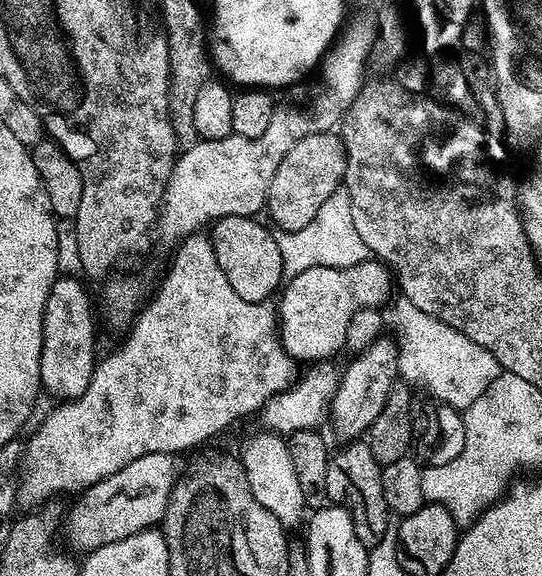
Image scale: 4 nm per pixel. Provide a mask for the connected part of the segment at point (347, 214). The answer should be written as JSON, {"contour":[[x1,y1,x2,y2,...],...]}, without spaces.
{"contour":[[344,185,337,187,327,200,314,220,299,230,276,232,276,244,279,247,280,257,286,278,293,278,306,269,325,268,351,268,353,265,366,262,370,258,367,245,363,237,356,232,355,223,351,216,350,193]]}

